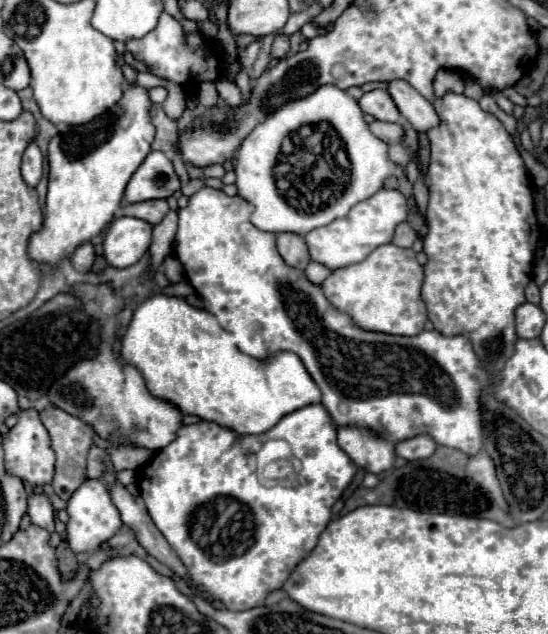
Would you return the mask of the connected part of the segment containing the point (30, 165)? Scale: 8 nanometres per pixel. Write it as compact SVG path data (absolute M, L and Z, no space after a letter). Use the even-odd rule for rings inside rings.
M30 142L28 148L24 150L24 158L22 158L22 178L24 178L24 182L28 186L36 186L40 182L42 168L44 168L42 152L34 142Z

